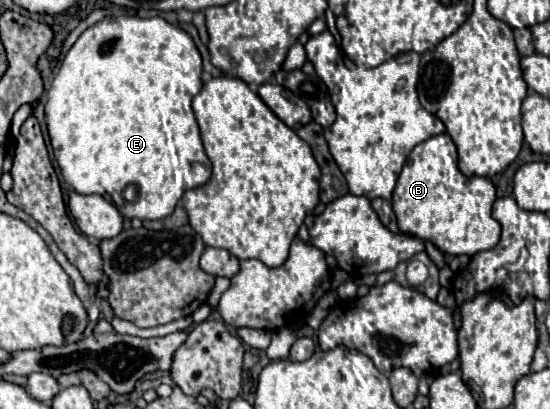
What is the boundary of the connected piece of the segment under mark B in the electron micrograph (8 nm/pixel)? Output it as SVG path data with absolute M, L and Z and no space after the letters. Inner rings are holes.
M440 133L418 143L408 155L392 193L392 207L402 233L430 241L444 255L456 257L492 249L500 241L500 223L492 217L494 199L492 181L462 175L456 145L448 133Z

